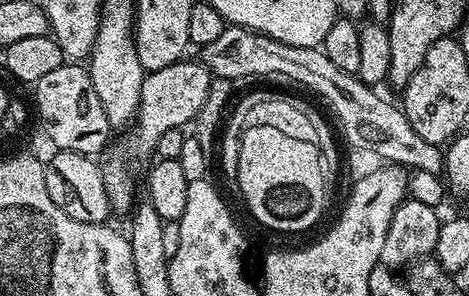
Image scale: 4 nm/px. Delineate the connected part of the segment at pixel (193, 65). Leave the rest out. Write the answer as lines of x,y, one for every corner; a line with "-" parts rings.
184,58
173,66
164,66
156,72
144,75
141,86
141,102
133,121
135,132
128,131
124,140
110,145
106,153
107,161
102,161
105,194
111,203
112,213
132,211
135,200
135,163
138,160
150,161
155,156
157,138
170,128
183,128
194,121
195,115
205,106
205,98
209,98
209,86
213,77
198,59

